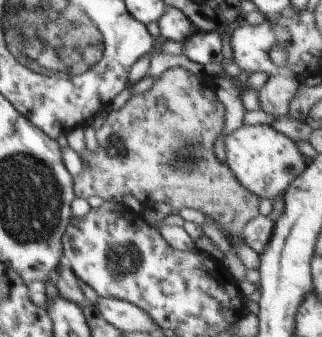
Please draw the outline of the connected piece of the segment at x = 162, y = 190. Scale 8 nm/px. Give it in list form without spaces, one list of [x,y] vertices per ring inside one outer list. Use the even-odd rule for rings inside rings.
[[[182,67],[170,68],[155,78],[155,83],[150,87],[150,89],[133,96],[122,108],[118,110],[109,109],[106,121],[104,120],[103,125],[96,130],[98,153],[84,153],[81,156],[83,169],[74,182],[74,193],[76,197],[82,196],[88,198],[91,195],[98,195],[98,197],[102,198],[104,202],[122,204],[126,195],[132,195],[132,197],[135,197],[138,201],[142,201],[142,203],[146,203],[146,201],[150,201],[150,203],[162,202],[179,210],[182,210],[183,208],[194,208],[204,213],[204,215],[214,219],[217,226],[233,240],[233,245],[236,245],[236,243],[247,245],[243,237],[244,226],[259,214],[258,207],[260,206],[260,199],[257,195],[254,195],[254,193],[250,193],[248,189],[244,189],[244,187],[240,185],[240,181],[236,179],[236,175],[232,173],[229,165],[218,161],[218,158],[216,157],[214,142],[224,130],[225,107],[218,99],[214,78],[214,74],[209,75],[203,73],[194,75],[194,73],[190,73],[190,71],[187,71]]]

